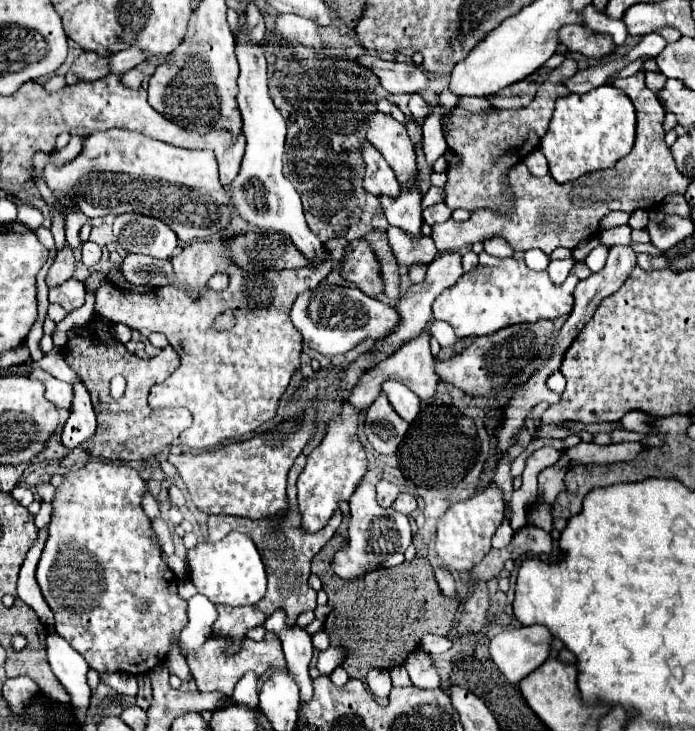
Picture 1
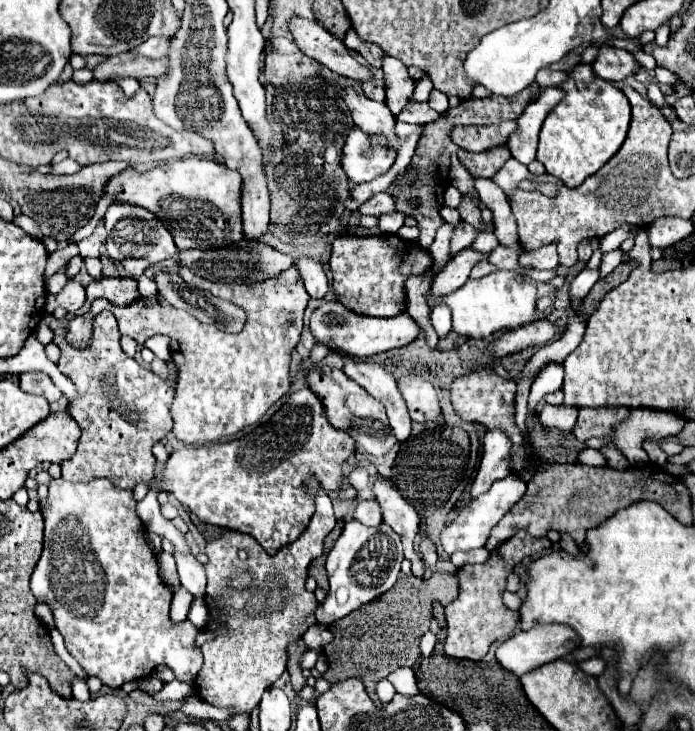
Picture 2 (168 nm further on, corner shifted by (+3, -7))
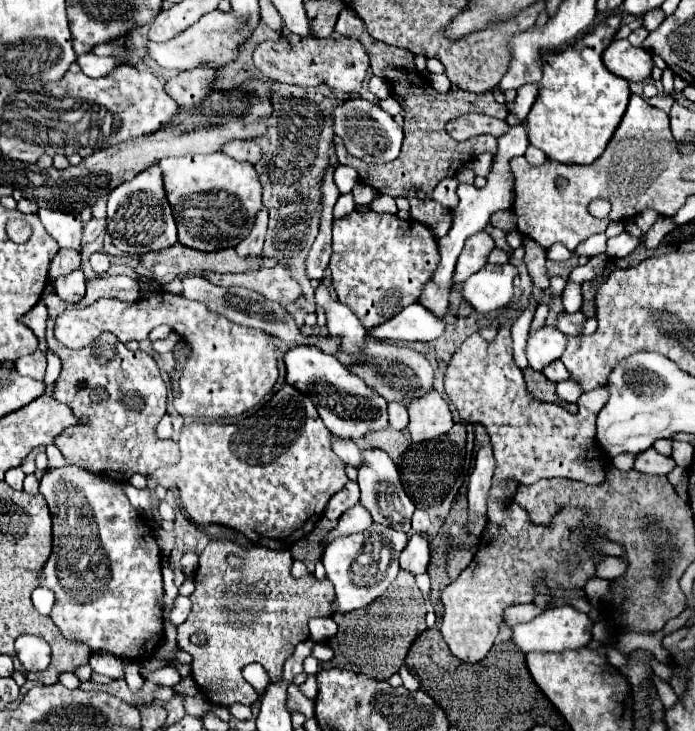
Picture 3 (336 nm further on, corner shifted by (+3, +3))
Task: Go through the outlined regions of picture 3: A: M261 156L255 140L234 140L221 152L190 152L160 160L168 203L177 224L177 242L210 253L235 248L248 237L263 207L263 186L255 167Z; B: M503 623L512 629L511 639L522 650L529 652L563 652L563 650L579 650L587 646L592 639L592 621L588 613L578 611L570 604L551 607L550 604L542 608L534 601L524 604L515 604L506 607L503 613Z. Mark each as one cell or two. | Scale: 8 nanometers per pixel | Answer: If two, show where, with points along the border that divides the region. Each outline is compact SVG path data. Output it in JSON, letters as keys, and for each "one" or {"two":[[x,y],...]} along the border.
{"A":{"two":[[221,152],[223,151],[239,161],[249,161],[254,165]]},"B":{"two":[[550,607],[547,607],[531,620],[518,623],[512,629]]}}

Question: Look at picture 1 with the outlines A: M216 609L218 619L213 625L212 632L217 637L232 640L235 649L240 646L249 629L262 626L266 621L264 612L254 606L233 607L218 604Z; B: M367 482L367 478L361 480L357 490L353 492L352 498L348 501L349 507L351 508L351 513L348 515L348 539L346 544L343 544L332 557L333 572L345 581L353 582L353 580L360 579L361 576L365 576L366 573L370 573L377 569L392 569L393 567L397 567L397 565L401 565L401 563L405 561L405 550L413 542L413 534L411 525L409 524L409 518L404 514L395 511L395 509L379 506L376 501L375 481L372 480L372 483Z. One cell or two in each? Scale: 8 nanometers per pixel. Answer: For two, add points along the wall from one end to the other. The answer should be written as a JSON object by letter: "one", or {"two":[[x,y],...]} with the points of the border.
{"A":"one","B":"one"}

